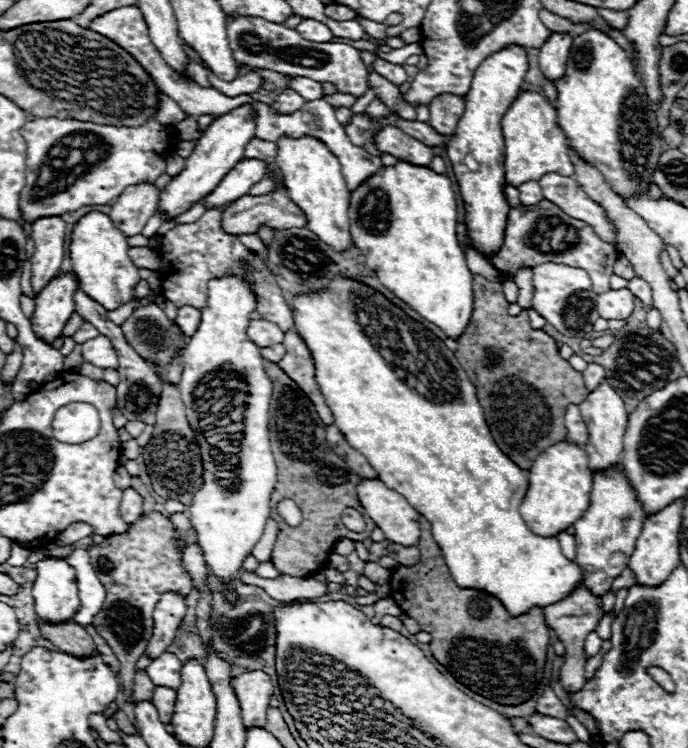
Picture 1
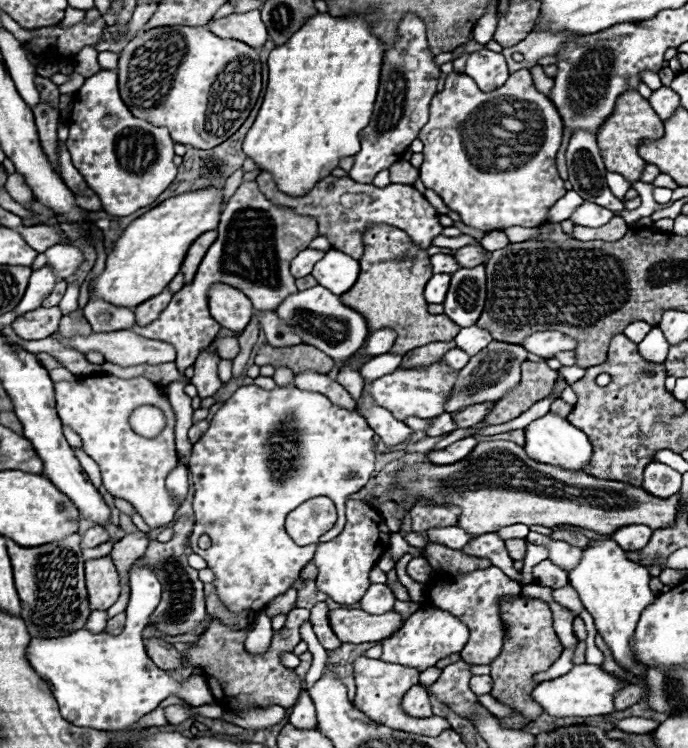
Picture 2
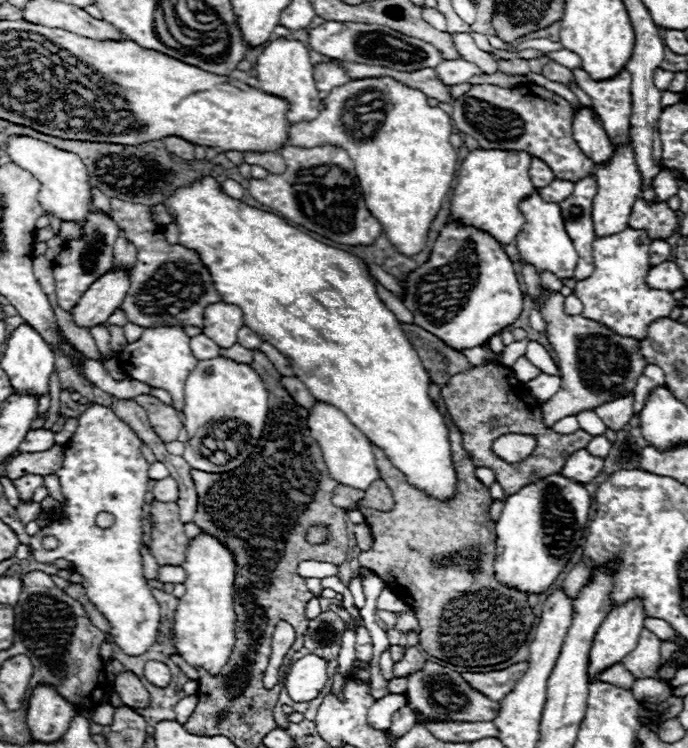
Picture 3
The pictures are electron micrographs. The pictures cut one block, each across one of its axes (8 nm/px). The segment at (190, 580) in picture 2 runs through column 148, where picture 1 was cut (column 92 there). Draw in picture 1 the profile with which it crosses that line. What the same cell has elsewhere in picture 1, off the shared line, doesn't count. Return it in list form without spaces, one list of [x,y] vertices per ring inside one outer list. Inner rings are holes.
[[[150,512],[144,518],[138,518],[130,524],[124,534],[108,536],[102,544],[88,546],[90,564],[96,570],[98,580],[106,588],[106,598],[102,610],[94,616],[94,628],[114,650],[120,670],[118,680],[126,702],[132,702],[132,684],[136,662],[144,654],[152,638],[152,612],[156,602],[164,592],[180,592],[188,596],[192,590],[190,576],[182,568],[180,552],[174,546],[174,528],[170,520],[160,512]]]

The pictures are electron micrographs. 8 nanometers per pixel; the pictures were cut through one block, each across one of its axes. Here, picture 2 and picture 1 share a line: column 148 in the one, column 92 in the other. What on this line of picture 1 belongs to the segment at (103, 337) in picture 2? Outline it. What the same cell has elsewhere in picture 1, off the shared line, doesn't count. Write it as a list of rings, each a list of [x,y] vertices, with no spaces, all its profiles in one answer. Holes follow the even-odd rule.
[[[96,336],[82,344],[82,358],[98,368],[114,368],[118,370],[118,356],[114,352],[112,342],[106,336]]]

